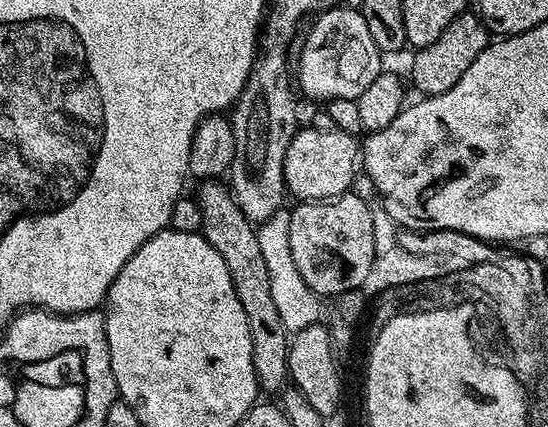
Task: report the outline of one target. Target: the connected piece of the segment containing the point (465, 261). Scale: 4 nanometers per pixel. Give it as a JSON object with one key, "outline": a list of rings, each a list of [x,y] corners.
{"outline":[[[392,222],[375,223],[375,258],[363,285],[366,297],[376,297],[378,292],[396,284],[414,284],[423,278],[439,278],[467,266],[491,264],[496,259],[494,245],[477,236],[455,230],[410,230]]]}

